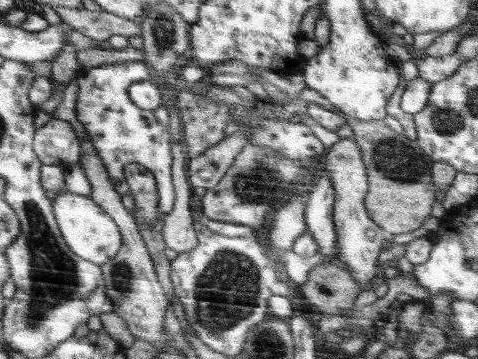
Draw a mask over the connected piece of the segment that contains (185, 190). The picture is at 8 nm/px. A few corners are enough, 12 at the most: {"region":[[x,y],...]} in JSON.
{"region":[[173,143],[177,204],[162,219],[166,248],[198,246],[190,212],[188,157]]}

